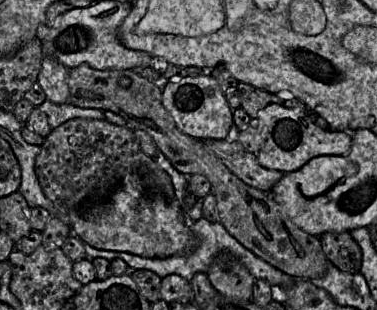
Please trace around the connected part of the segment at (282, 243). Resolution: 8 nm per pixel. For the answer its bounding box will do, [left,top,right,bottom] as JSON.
[68,65,328,280]

